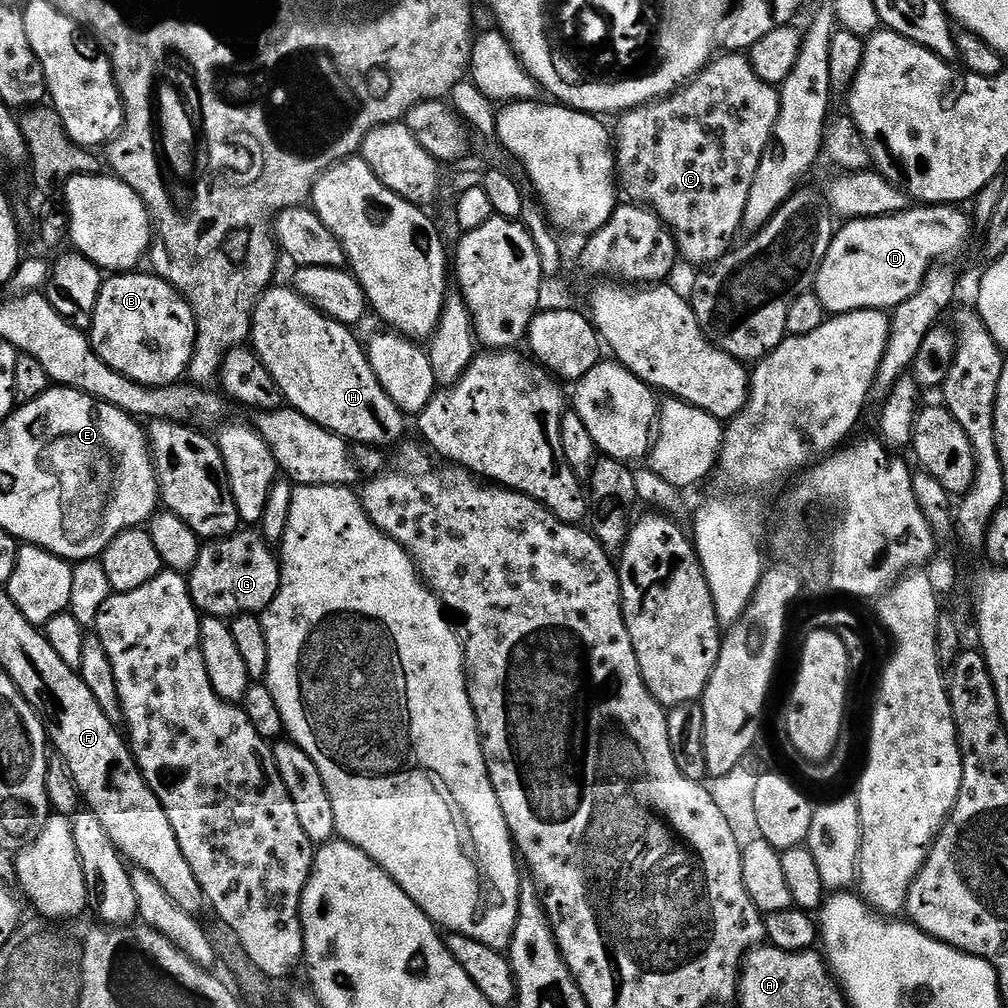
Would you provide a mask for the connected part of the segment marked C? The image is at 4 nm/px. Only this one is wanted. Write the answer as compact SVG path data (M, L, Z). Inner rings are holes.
M720 54L672 95L632 108L619 117L620 129L614 132L614 151L623 191L625 188L633 201L643 202L659 212L671 228L683 259L685 256L692 264L707 266L729 251L736 231L741 231L746 198L750 198L754 174L758 174L758 166L772 143L779 113L777 85L762 82L747 55Z

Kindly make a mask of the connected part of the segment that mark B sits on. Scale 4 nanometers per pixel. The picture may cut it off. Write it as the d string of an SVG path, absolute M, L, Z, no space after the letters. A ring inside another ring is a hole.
M140 270L109 275L100 285L98 306L92 315L90 339L102 362L106 362L106 366L118 374L151 388L165 388L167 384L181 383L185 379L184 371L193 367L192 355L198 350L196 315L188 301L167 280L156 276L143 276Z

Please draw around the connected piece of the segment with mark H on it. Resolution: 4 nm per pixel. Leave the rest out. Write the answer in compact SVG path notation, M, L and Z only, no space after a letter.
M269 287L256 302L256 308L252 312L250 344L274 382L278 382L285 401L318 426L338 434L353 445L384 446L380 444L394 443L404 432L405 413L392 401L390 394L382 390L382 382L378 382L368 361L365 345L359 344L352 333L355 331L349 325L339 324L326 313L313 308L309 300L304 300L296 293L295 288L276 287Z

